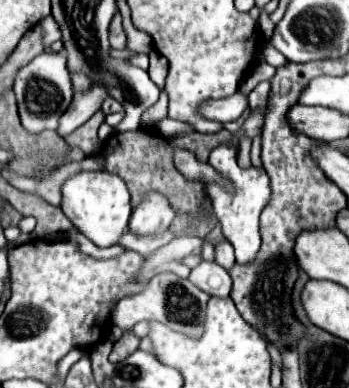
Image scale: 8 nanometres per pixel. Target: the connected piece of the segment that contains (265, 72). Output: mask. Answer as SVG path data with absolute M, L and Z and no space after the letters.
M266 62L257 65L241 84L241 91L248 95L260 82L270 81L276 73L276 69Z

